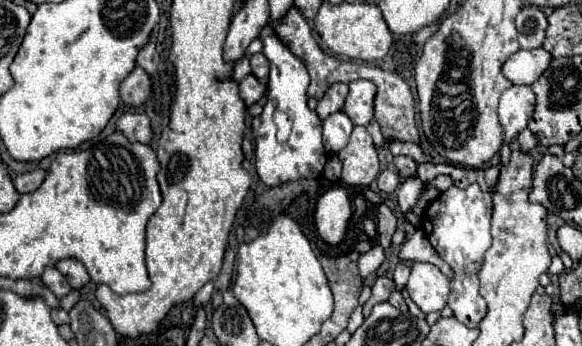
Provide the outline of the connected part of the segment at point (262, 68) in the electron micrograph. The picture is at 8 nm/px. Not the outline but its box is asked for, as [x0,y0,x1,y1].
[251,53,269,83]

